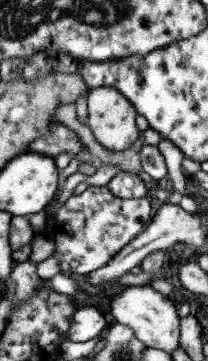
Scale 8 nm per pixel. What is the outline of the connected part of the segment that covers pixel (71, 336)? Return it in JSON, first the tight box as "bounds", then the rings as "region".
{"bounds":[67,305,111,343],"region":[[[94,305],[78,307],[72,314],[67,341],[82,343],[99,338],[111,324],[103,309]]]}

